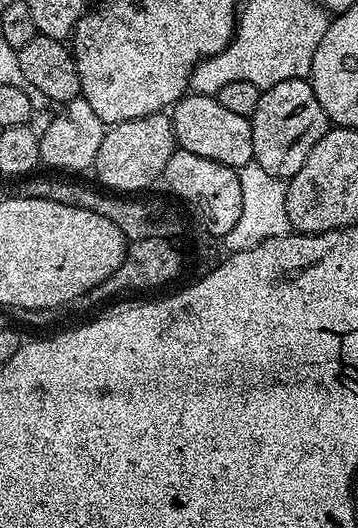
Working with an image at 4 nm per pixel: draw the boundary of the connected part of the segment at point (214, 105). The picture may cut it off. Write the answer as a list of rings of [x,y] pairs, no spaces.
[[[188,93],[175,102],[169,114],[178,150],[197,153],[197,157],[209,157],[236,169],[254,160],[251,120],[223,108],[213,95]]]

